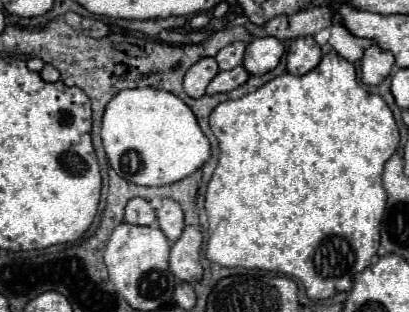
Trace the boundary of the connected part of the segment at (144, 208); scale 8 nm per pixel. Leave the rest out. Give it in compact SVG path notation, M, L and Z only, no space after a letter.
M135 197L125 207L125 223L131 225L153 225L155 223L155 211L151 209L147 199Z

